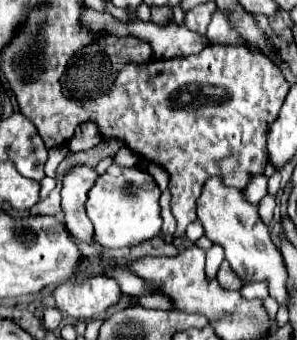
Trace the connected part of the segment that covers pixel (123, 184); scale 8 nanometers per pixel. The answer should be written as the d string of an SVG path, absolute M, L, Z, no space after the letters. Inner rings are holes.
M112 164L106 174L98 176L88 192L86 212L94 224L94 240L104 248L130 248L138 246L160 234L160 188L152 176L140 168L122 168Z

